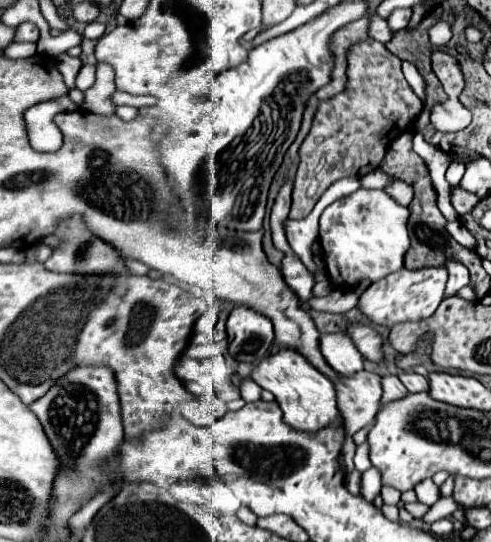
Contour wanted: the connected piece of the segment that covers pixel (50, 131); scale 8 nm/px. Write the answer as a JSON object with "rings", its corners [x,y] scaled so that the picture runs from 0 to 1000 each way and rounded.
{"rings":[[[126,177],[106,188],[86,188],[49,207],[49,221],[57,232],[57,255],[63,269],[81,280],[110,280],[126,269],[126,244],[118,240],[110,214],[122,207],[151,207],[159,196]]]}

